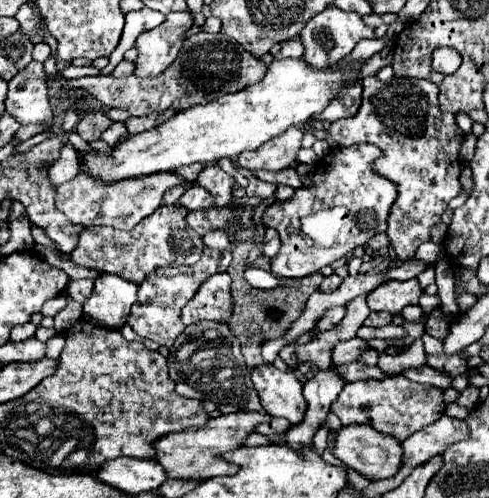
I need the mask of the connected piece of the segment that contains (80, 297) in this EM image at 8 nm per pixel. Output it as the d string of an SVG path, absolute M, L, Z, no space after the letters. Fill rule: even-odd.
M88 279L70 281L70 297L78 303L84 303L92 293L92 285L94 285L94 281L88 281Z

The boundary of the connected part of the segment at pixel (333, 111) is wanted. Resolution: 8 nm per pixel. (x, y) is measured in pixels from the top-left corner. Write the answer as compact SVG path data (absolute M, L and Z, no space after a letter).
M356 81L352 87L348 87L340 95L336 95L332 99L332 103L326 107L326 111L316 115L316 119L332 123L332 121L338 121L344 117L352 117L360 107L360 97L362 97L362 83Z

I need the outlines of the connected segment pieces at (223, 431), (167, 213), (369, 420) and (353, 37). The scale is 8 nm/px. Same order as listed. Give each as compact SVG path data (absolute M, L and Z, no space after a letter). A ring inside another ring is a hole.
M238 411L238 413L212 417L200 429L190 427L186 431L170 433L170 435L164 435L162 439L158 439L158 443L154 443L154 449L156 449L154 459L160 461L160 465L166 469L168 477L172 477L172 479L174 477L180 477L180 479L210 479L210 477L218 477L218 475L234 475L238 471L238 465L222 459L222 455L242 447L246 437L250 433L254 433L256 425L268 423L270 419L272 419L272 415L254 413L254 411Z
M170 205L158 207L154 215L148 215L130 231L120 231L114 227L84 227L78 239L78 247L70 253L70 261L82 267L92 267L100 273L114 273L132 283L142 283L142 279L158 269L172 265L194 265L202 251L206 249L202 237L196 231L190 231L186 223L186 207Z
M396 375L382 381L354 381L346 383L338 399L332 403L332 413L338 415L342 421L342 427L348 425L370 425L376 431L384 431L388 435L398 437L404 441L414 431L438 421L444 415L444 401L442 401L444 389L440 387L426 387L422 383L414 383L406 379L404 375Z
M326 7L318 15L314 15L314 19L310 19L310 23L306 23L306 27L300 31L300 41L306 49L302 59L314 69L324 69L328 65L336 65L340 59L350 55L360 39L372 37L374 29L368 27L360 15L354 15L352 11L338 11L338 7Z

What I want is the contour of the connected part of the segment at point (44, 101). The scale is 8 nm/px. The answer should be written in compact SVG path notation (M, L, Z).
M30 61L26 69L8 83L6 111L20 125L42 125L46 131L52 129L54 117L48 103L46 71L40 61Z

